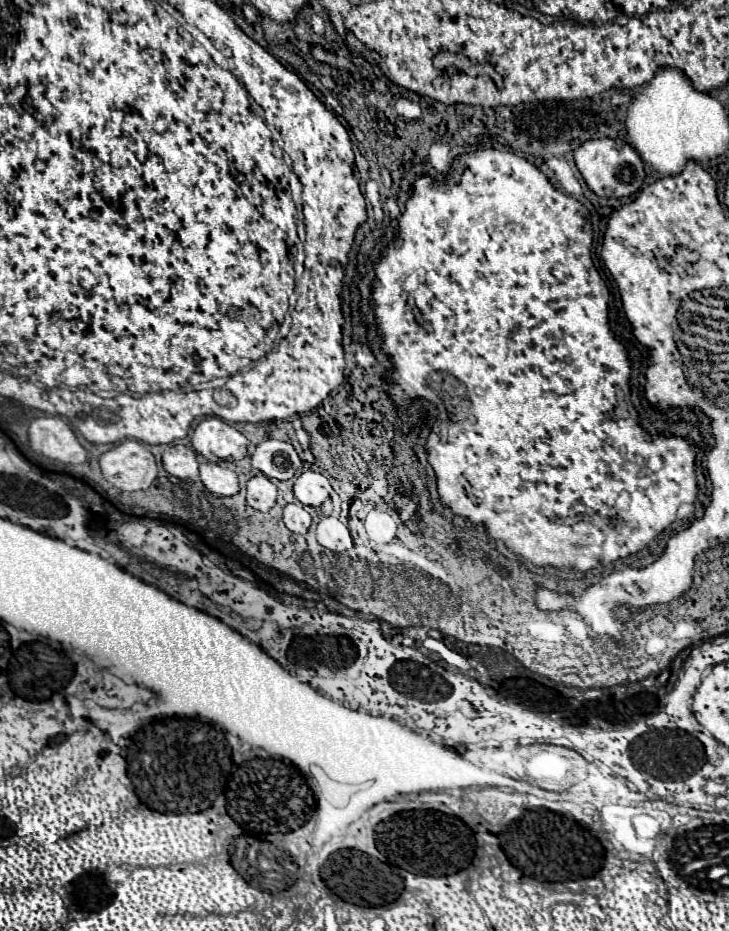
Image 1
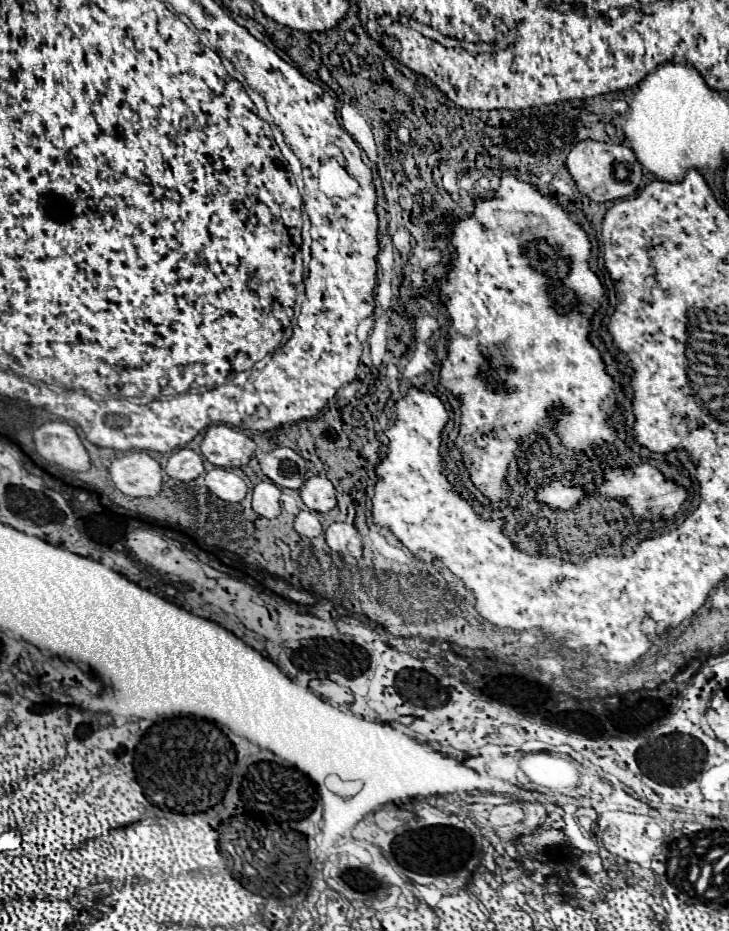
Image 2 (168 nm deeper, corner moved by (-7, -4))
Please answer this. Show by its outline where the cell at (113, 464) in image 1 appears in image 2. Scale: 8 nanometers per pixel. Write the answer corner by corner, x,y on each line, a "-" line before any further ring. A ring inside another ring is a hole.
130,450
112,460
110,476
114,486
126,496
156,496
162,488
160,464
142,450

